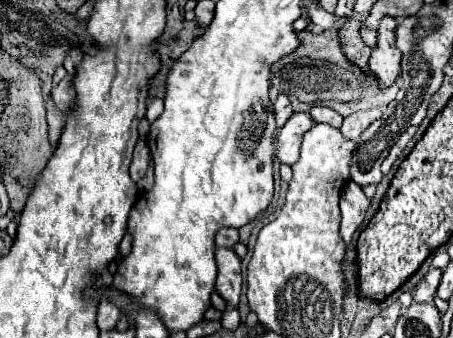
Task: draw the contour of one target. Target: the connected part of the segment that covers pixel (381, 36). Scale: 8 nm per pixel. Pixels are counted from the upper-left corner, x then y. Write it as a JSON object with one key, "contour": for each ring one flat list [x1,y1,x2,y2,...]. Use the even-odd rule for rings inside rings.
{"contour":[[383,16,377,28,377,42,371,50,371,60,369,60,369,70,379,78,381,86,387,88,389,84,395,82,399,76,401,68,401,52,395,48,395,30,397,20,393,16]]}

